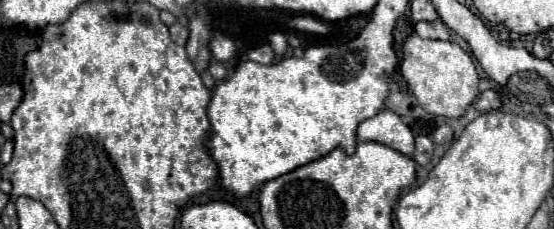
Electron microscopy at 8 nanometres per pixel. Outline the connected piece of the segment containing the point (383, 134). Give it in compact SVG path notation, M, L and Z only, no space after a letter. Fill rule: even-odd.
M381 110L377 116L361 122L357 128L357 138L359 142L373 140L385 144L407 156L411 156L415 150L411 128L401 120L399 114L391 110Z

